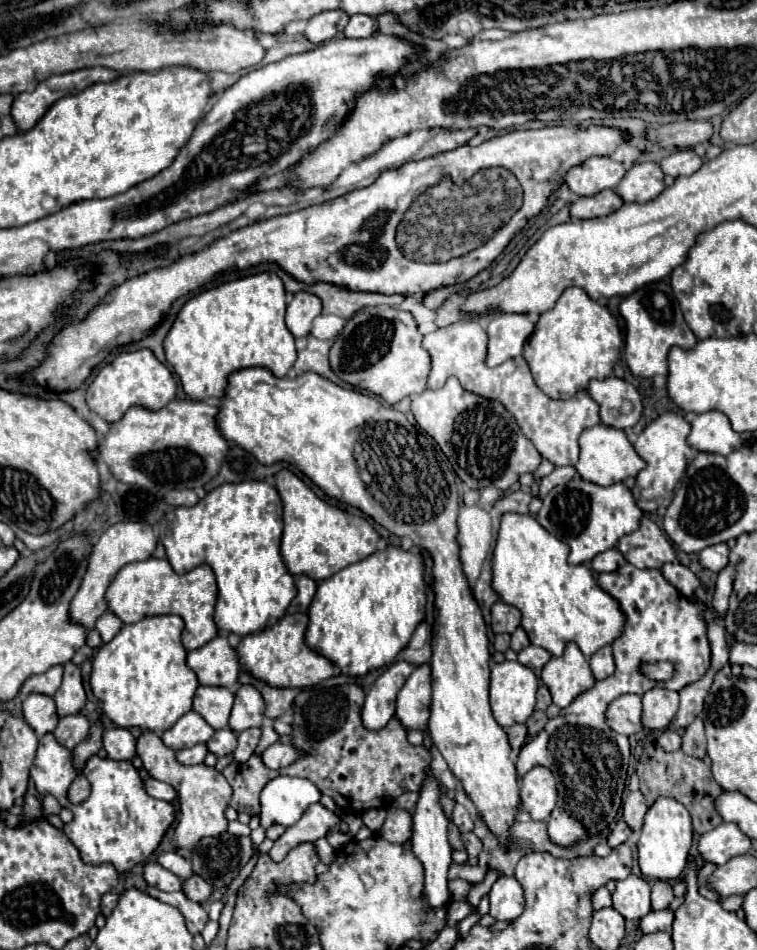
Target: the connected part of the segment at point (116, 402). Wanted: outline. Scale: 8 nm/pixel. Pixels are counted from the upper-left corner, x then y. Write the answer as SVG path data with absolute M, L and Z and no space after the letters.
M146 347L120 353L112 363L104 365L98 371L94 381L86 389L88 407L108 423L118 421L126 413L126 409L132 405L144 405L148 409L160 409L174 397L176 397L174 375Z

